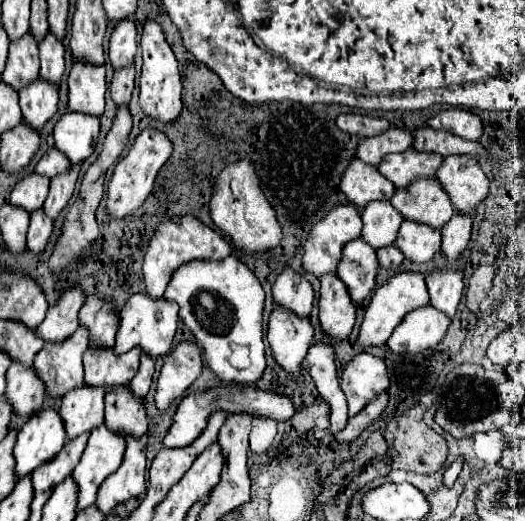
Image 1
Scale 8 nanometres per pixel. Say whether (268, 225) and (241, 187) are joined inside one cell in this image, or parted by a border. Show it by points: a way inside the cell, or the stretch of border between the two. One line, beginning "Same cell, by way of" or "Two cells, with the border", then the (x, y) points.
Same cell, by way of (254, 207)

